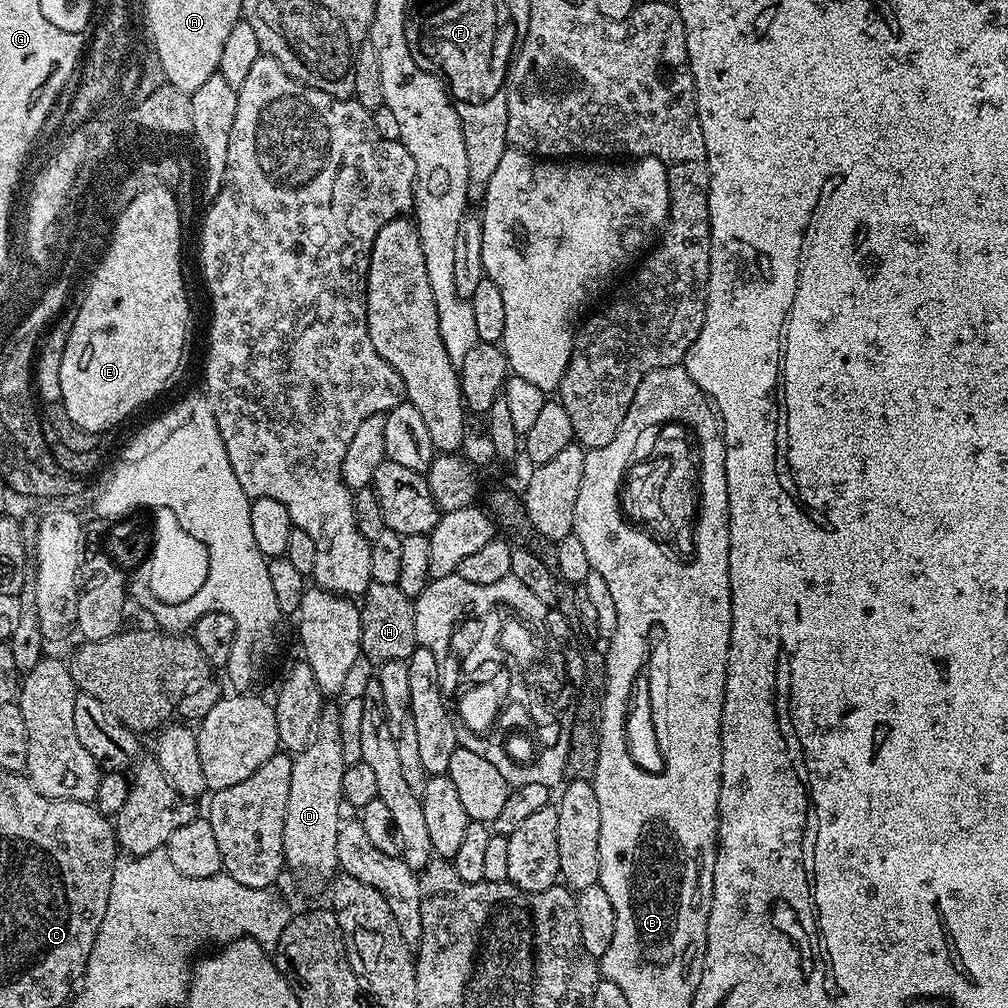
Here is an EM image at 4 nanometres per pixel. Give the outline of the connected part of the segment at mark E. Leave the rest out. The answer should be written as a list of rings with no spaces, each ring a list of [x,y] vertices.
[[[160,191],[149,192],[145,197],[136,199],[136,204],[128,207],[128,212],[120,219],[120,228],[114,229],[112,252],[106,253],[104,268],[98,269],[98,275],[87,281],[84,296],[79,297],[80,309],[78,318],[74,318],[74,330],[66,338],[66,350],[62,350],[61,396],[66,414],[76,423],[79,431],[99,433],[100,424],[112,428],[120,424],[131,412],[148,404],[168,384],[168,379],[180,368],[180,359],[184,356],[184,343],[188,340],[188,300],[180,294],[184,290],[184,272],[180,269],[180,208],[176,205],[177,197],[173,194],[161,194]]]

